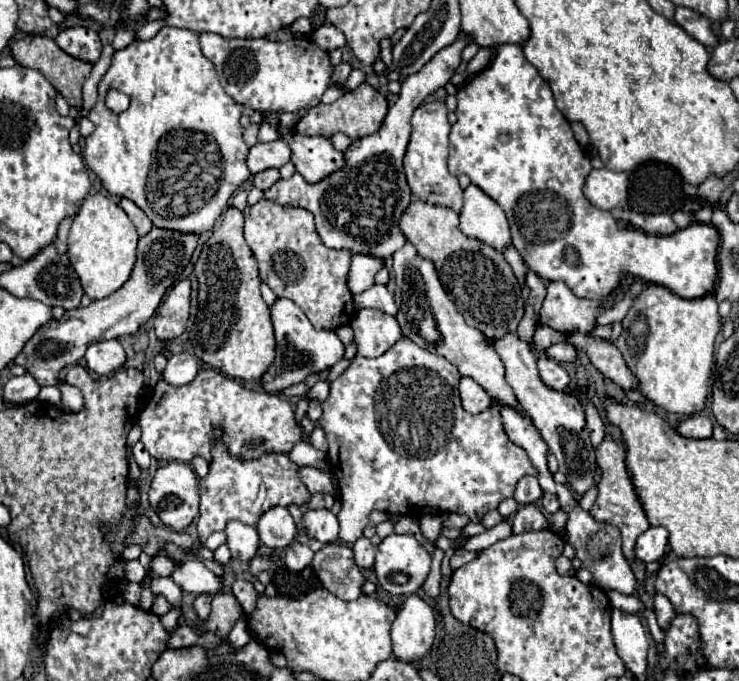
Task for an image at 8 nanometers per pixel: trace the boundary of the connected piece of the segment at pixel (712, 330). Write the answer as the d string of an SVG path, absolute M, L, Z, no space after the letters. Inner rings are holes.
M649 283L625 315L623 333L615 341L615 347L623 353L629 369L639 379L639 391L649 401L671 413L695 415L707 401L715 337L719 331L721 317L713 293L699 299L683 299L667 287Z

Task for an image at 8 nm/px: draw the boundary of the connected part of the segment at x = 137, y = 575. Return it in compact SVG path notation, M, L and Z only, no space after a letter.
M127 561L127 563L125 563L125 577L127 577L129 581L139 583L139 581L145 577L143 565L141 565L139 561Z

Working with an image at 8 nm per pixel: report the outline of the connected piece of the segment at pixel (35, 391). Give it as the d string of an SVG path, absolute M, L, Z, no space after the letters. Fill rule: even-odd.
M25 373L21 377L11 377L5 387L3 387L3 399L5 401L11 401L11 403L29 403L29 401L35 401L37 395L39 395L39 385L37 381Z

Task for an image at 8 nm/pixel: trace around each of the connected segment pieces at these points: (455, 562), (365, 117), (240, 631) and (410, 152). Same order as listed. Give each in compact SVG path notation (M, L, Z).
M461 547L461 549L457 549L457 551L455 551L455 555L451 557L451 569L459 569L459 567L463 567L463 565L465 565L465 563L469 563L475 555L477 555L477 553L469 553L469 551L465 551L463 547Z
M361 83L353 93L345 93L331 105L319 103L311 107L309 113L301 117L301 121L295 125L295 131L301 135L321 135L321 137L331 137L333 133L341 131L351 139L361 139L361 137L373 135L383 123L385 115L387 115L387 99L379 91L375 91L371 85Z
M238 621L229 633L227 641L235 648L239 649L245 646L251 638L246 622Z
M441 101L419 105L411 117L411 139L405 153L405 173L407 183L415 197L431 205L443 205L453 211L461 211L463 205L463 191L457 179L447 171L447 153L449 153L449 121L447 109Z

